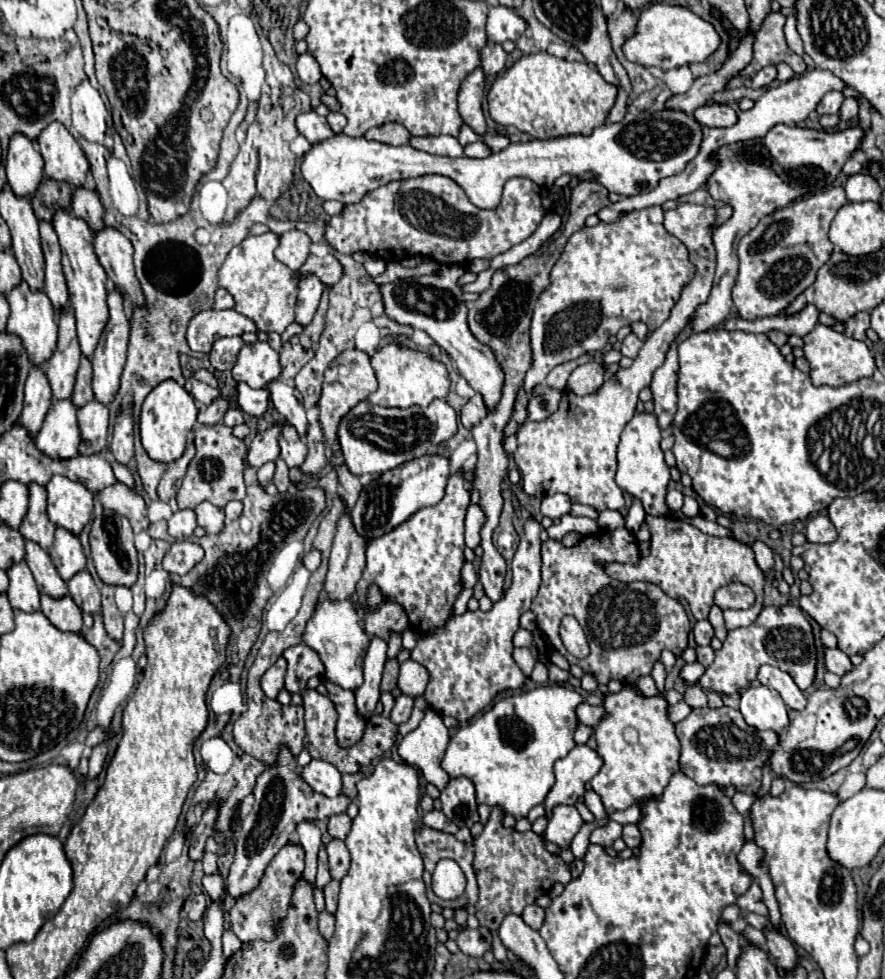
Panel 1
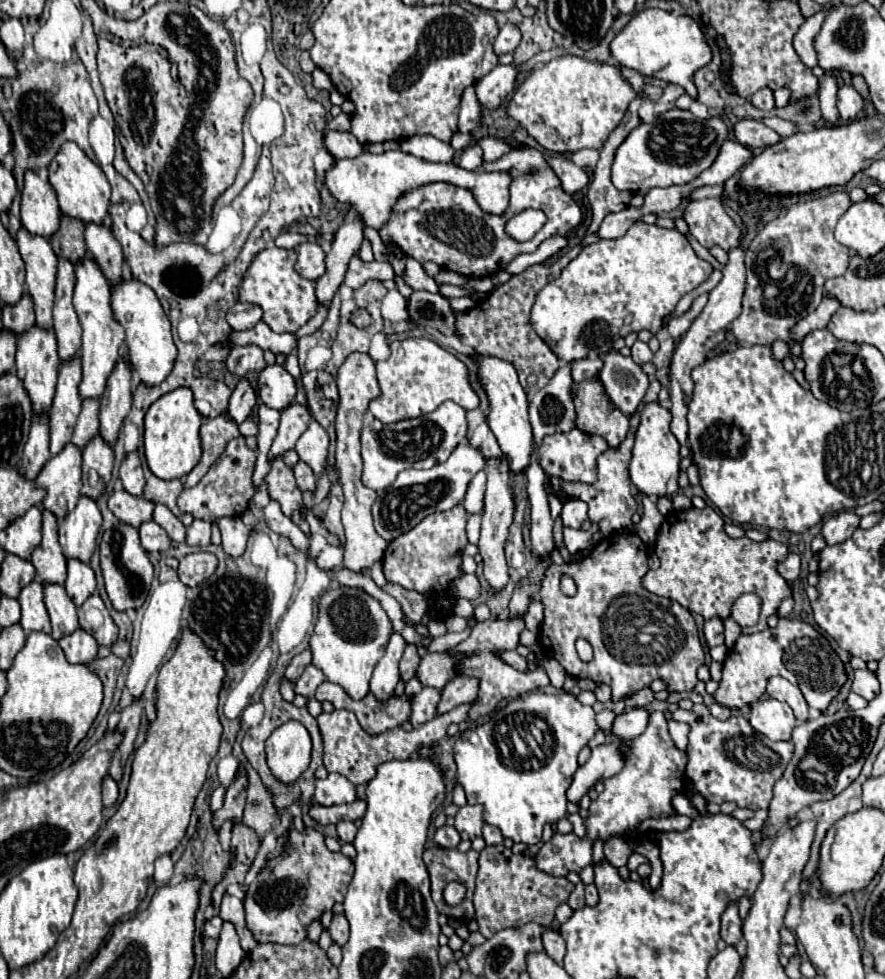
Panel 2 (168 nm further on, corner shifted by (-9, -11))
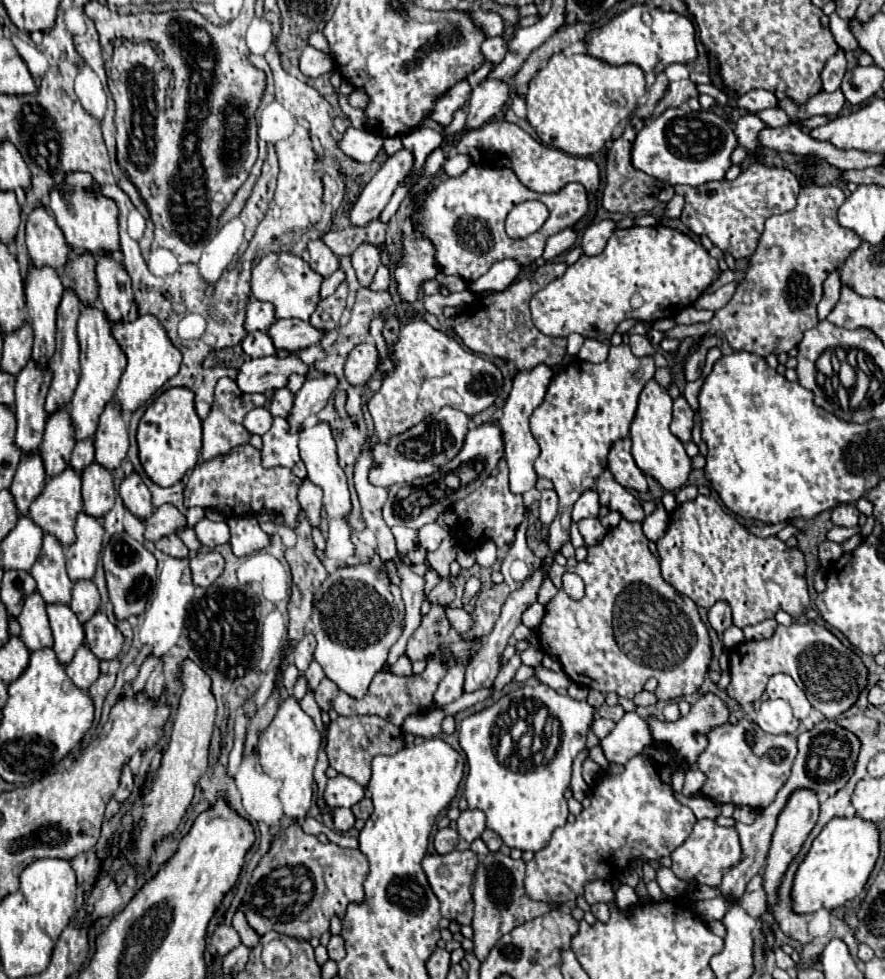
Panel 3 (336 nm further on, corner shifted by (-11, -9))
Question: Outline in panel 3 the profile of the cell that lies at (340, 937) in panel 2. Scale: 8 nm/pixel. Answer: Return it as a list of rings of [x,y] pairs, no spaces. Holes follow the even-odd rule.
[[[333,935],[331,937],[331,941],[329,941],[329,945],[327,945],[327,953],[329,953],[329,959],[331,961],[341,961],[343,957],[345,957],[345,949],[343,949],[343,937],[341,935]]]

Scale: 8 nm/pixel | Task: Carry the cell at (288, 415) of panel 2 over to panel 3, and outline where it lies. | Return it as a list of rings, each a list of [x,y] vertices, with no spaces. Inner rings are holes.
[[[321,375],[317,379],[305,379],[303,387],[295,393],[295,405],[293,405],[291,417],[287,419],[291,425],[291,431],[297,431],[299,425],[309,415],[319,413],[327,405],[333,391],[337,389],[337,383],[339,381],[335,375]]]

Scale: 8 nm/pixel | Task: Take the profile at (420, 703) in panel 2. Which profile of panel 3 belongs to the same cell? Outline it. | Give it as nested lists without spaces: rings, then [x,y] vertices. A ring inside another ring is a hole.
[[[467,661],[467,663],[457,663],[457,665],[453,665],[453,667],[447,671],[447,675],[443,677],[443,681],[439,683],[439,689],[437,689],[437,693],[435,693],[433,707],[443,707],[443,705],[453,703],[455,699],[461,697],[467,665],[469,665],[469,661]]]

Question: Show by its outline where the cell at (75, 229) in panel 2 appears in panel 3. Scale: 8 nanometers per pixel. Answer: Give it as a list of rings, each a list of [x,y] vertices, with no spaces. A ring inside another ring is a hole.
[[[89,253],[83,255],[71,255],[71,261],[67,261],[67,269],[61,277],[63,287],[71,289],[79,301],[87,307],[95,305],[97,301],[97,279],[95,279],[95,257]]]

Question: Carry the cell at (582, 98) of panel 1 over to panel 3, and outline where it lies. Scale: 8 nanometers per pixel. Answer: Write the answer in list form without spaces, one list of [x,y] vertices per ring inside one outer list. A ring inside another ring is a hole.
[[[557,53],[529,83],[527,121],[545,145],[569,155],[587,157],[613,137],[613,129],[635,111],[645,91],[645,75],[633,63],[613,67],[589,55],[565,57]]]

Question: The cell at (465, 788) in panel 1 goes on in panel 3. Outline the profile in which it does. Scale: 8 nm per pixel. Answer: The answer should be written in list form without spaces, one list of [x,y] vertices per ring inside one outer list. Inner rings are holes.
[[[463,811],[457,819],[457,831],[465,841],[475,841],[485,831],[485,813],[483,811]]]

